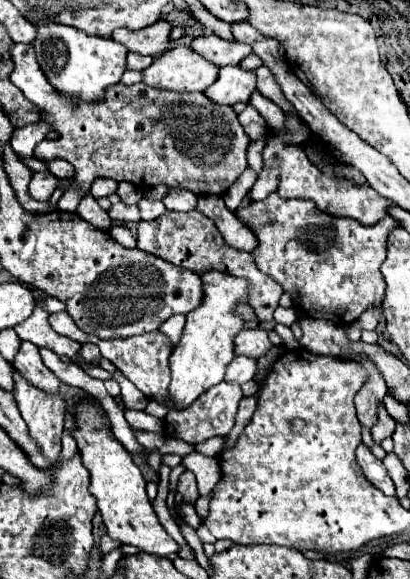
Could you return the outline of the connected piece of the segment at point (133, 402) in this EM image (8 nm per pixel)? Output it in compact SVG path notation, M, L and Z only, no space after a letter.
M115 375L119 387L121 387L121 397L123 397L123 403L127 409L145 409L147 405L147 397L123 375Z

